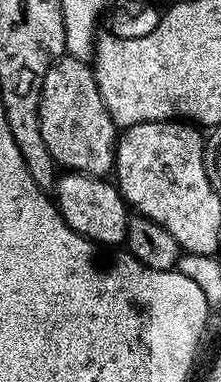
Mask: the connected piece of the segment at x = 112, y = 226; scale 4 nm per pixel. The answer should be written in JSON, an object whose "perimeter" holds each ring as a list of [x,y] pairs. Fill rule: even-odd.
{"perimeter":[[[62,173],[55,182],[55,201],[63,220],[79,232],[79,236],[96,242],[101,248],[117,248],[124,243],[131,210],[112,181],[86,174]]]}

